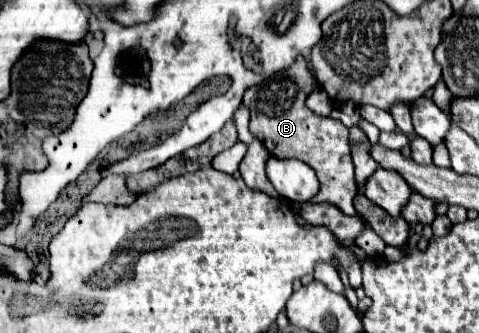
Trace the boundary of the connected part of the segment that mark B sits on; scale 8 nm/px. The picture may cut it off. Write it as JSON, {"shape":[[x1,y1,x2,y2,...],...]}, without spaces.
{"shape":[[302,55,284,69,274,73,264,83,246,89,244,105,252,111,250,115,250,131,258,141,266,145,270,155,280,159,290,159,288,151,292,151,294,159,308,163,320,181,320,193,312,197,310,203,330,203,338,207,344,215,358,215,352,207,352,199,358,193,358,183,354,179,354,165,350,157,348,145,348,129,330,117,320,117,306,107,306,97,316,89,316,79,312,77,308,63]]}

